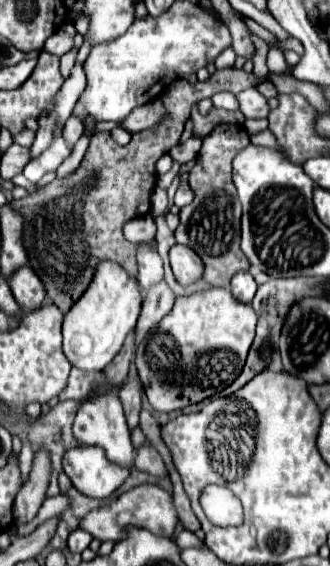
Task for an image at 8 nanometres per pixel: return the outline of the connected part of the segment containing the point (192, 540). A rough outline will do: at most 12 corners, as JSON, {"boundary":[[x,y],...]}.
{"boundary":[[188,530],[178,536],[176,544],[180,548],[206,546]]}

